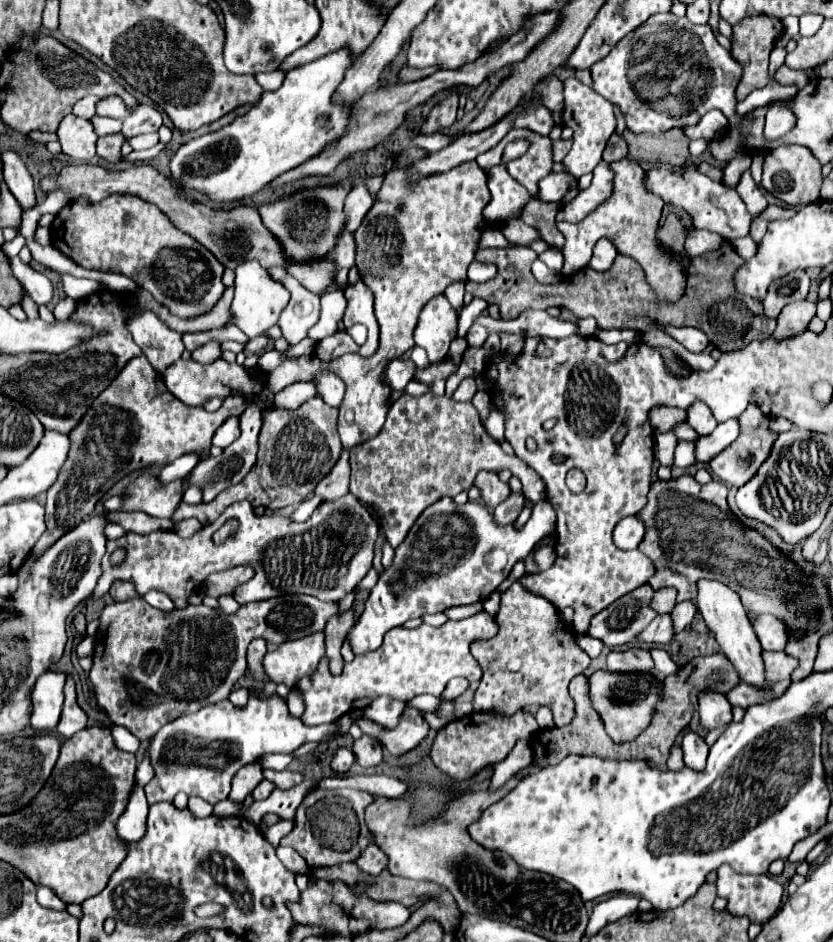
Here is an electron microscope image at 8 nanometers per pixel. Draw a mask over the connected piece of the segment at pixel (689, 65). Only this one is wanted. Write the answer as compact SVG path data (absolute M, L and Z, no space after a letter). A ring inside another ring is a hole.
M673 12L651 16L645 24L641 24L631 34L627 34L613 48L613 52L609 52L609 56L605 56L603 60L591 66L591 74L595 82L593 90L599 92L605 100L621 106L627 128L635 134L641 134L641 132L661 134L675 126L683 126L683 128L693 126L701 120L703 114L707 114L713 108L719 108L729 118L729 128L735 128L741 120L741 116L735 114L735 104L737 104L735 88L739 78L731 82L731 78L727 78L725 72L739 74L739 66L731 58L731 54L717 42L711 26L691 24L687 18L677 18ZM657 64L661 64L663 68L669 64L679 64L683 70L691 72L691 84L685 88L685 94L691 98L691 108L683 116L677 116L677 112L663 112L663 106L653 106L647 102L643 94L639 94L643 84L645 88L649 88L651 94L657 94L655 90Z

